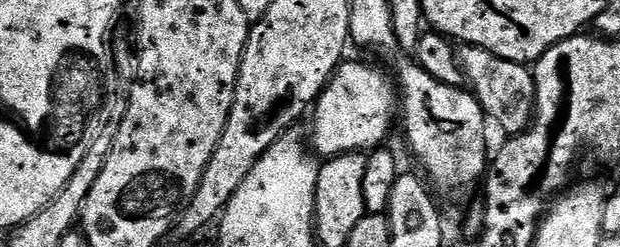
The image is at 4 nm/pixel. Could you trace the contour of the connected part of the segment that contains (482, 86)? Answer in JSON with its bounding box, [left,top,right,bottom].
[456,45,537,136]

